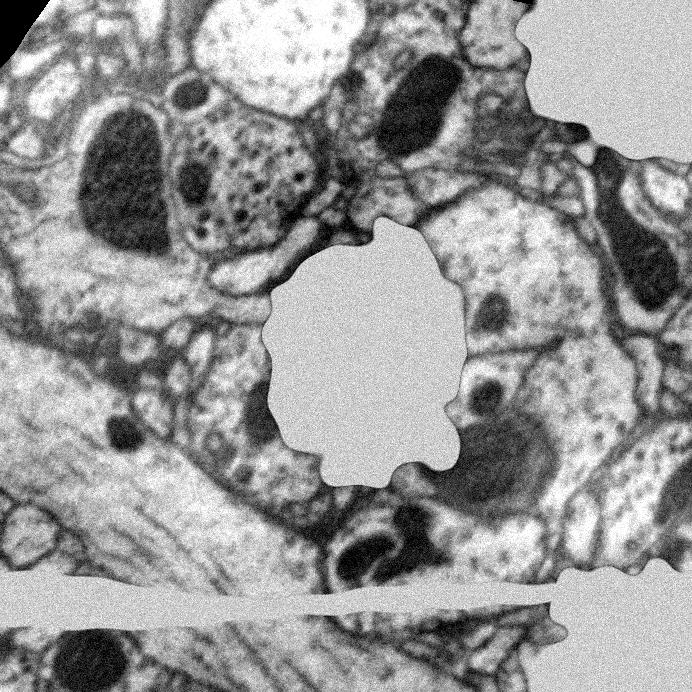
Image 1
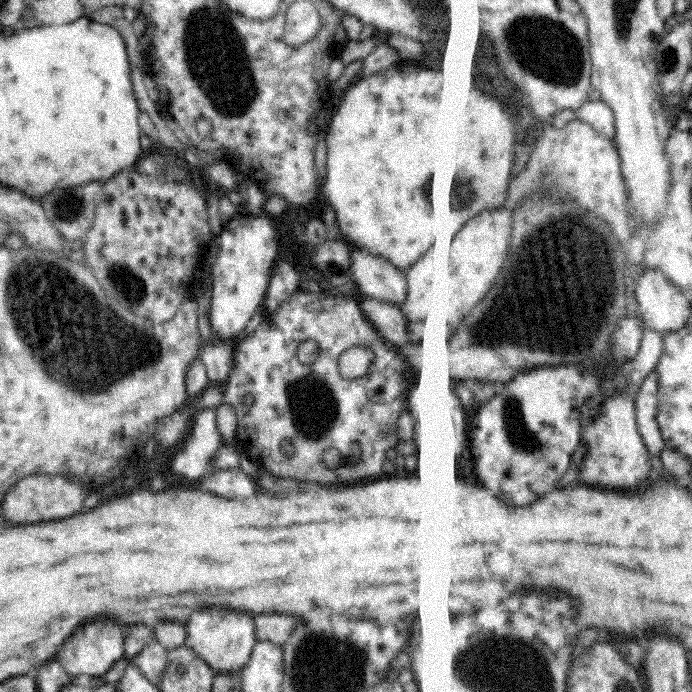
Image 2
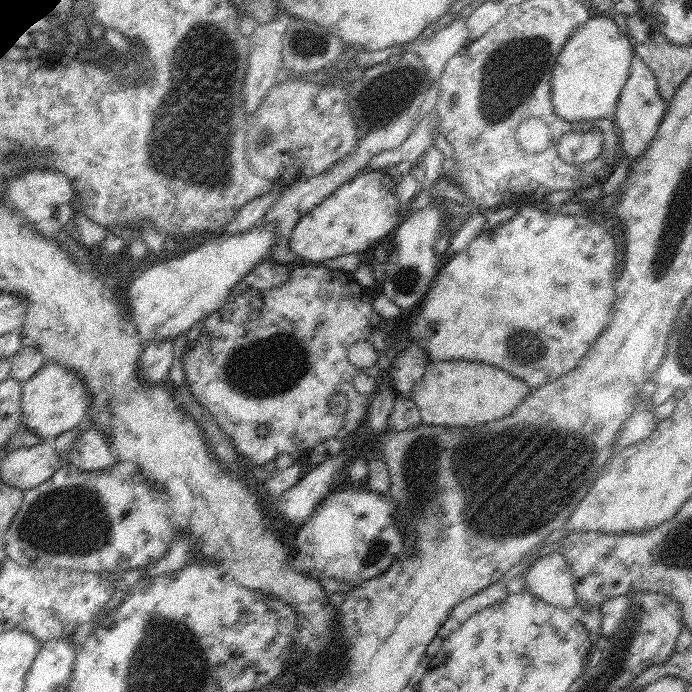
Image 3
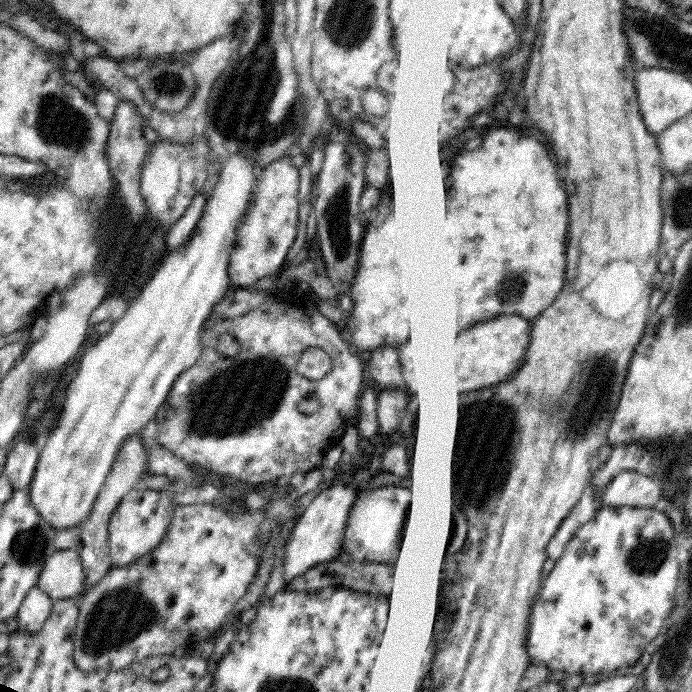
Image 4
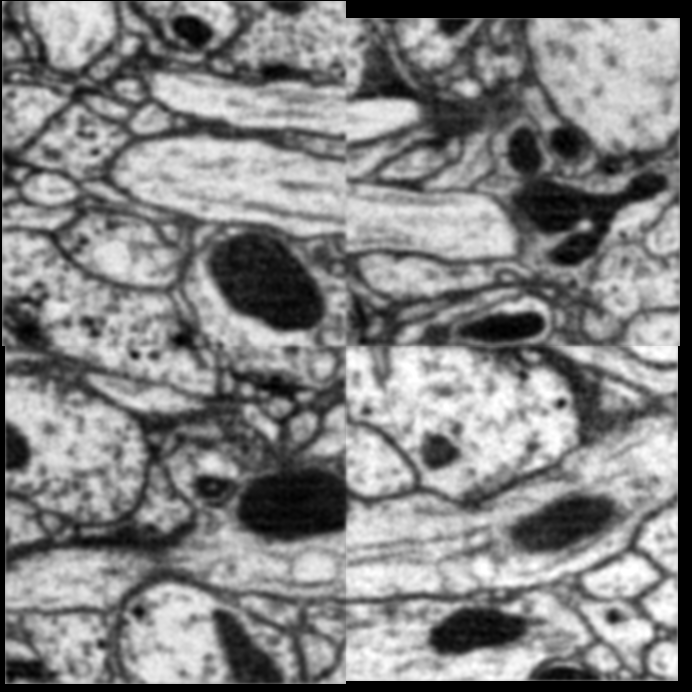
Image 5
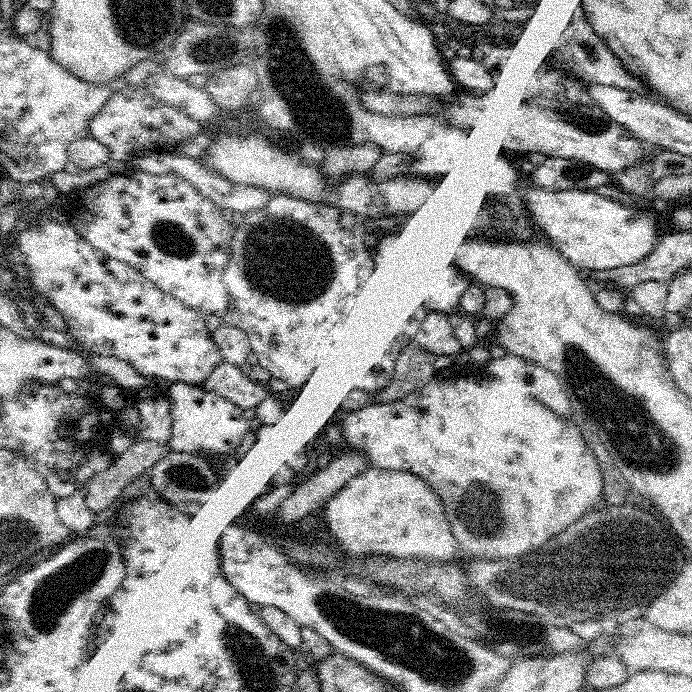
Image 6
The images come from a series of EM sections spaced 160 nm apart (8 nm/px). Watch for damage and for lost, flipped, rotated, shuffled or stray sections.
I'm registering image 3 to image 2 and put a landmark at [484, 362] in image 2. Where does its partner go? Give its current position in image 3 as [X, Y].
[406, 458]

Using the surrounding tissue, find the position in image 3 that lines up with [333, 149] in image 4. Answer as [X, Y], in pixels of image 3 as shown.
[443, 174]

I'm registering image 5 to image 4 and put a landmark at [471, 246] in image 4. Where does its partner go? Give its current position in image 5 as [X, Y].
[470, 401]

